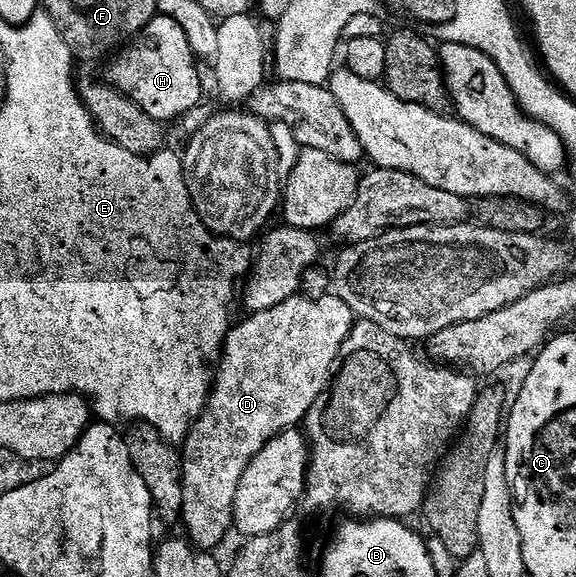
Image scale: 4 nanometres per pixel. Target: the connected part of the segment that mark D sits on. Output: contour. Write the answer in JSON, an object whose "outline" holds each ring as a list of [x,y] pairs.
{"outline":[[[298,295],[287,299],[283,303],[279,303],[279,307],[271,307],[271,311],[263,311],[262,313],[254,313],[246,316],[246,321],[241,321],[230,328],[228,335],[225,337],[225,345],[221,348],[221,359],[217,362],[215,376],[211,386],[207,408],[201,412],[197,422],[193,424],[189,430],[188,437],[183,442],[183,456],[181,458],[181,482],[183,483],[183,507],[181,508],[181,521],[189,534],[188,540],[192,542],[198,550],[213,551],[216,545],[228,535],[229,529],[234,528],[233,523],[233,504],[235,503],[235,495],[237,494],[237,482],[243,479],[243,471],[247,471],[247,467],[251,463],[251,459],[255,459],[255,455],[259,455],[259,451],[263,451],[263,447],[267,447],[267,443],[271,443],[271,439],[275,439],[283,432],[284,429],[292,429],[300,426],[301,420],[308,415],[313,409],[313,404],[322,397],[330,388],[331,374],[334,372],[335,366],[338,364],[341,356],[341,348],[343,343],[349,337],[348,333],[341,333],[341,317],[345,317],[345,313],[353,313],[351,307],[347,307],[347,303],[343,303],[335,295],[329,297],[321,297],[318,301],[312,301],[309,297]]]}

